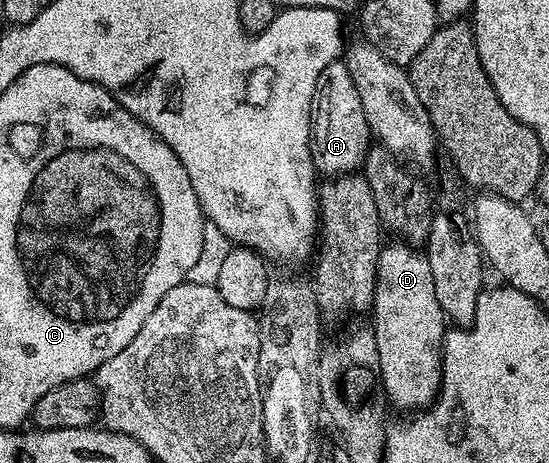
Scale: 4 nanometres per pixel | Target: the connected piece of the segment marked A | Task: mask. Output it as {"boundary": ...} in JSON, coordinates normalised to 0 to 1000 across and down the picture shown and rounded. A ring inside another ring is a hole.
{"boundary":[[[614,127],[603,132],[590,147],[587,162],[579,162],[579,190],[576,194],[576,214],[572,220],[572,242],[568,246],[568,350],[576,363],[577,376],[588,378],[592,384],[625,382],[630,374],[650,371],[663,354],[663,337],[670,333],[674,320],[674,289],[670,268],[667,266],[667,240],[659,240],[659,214],[652,214],[652,194],[645,190],[645,171],[638,171],[638,153],[627,143],[625,130]]]}

